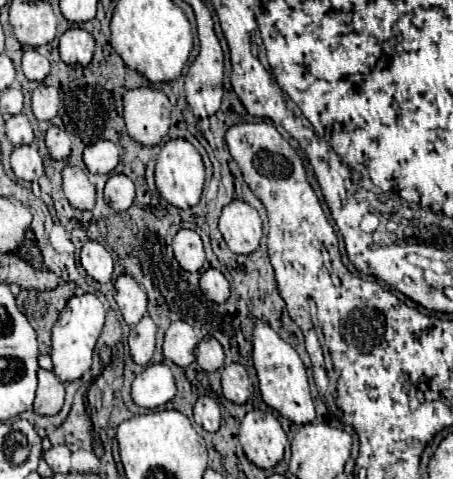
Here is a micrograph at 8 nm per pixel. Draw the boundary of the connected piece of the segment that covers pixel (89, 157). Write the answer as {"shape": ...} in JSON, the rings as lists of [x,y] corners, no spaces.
{"shape":[[[97,140],[85,148],[83,160],[91,174],[111,174],[119,164],[119,148],[111,140]]]}

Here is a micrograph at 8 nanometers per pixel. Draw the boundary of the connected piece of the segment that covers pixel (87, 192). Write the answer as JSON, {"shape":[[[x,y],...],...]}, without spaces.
{"shape":[[[77,166],[63,168],[63,190],[73,208],[91,210],[96,204],[96,189],[87,174]]]}

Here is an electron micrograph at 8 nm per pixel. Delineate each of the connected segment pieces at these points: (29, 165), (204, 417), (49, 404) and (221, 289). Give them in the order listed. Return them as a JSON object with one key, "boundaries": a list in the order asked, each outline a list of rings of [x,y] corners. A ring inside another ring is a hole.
{"boundaries":[[[[33,142],[27,146],[15,148],[11,154],[11,168],[15,176],[21,180],[27,180],[27,182],[39,180],[45,172],[43,172],[43,160],[37,152],[37,144]]],[[[201,396],[201,398],[195,402],[193,416],[195,416],[195,422],[197,422],[203,430],[207,430],[207,432],[219,430],[219,424],[221,424],[219,404],[217,404],[211,396]]],[[[39,370],[39,388],[35,396],[35,412],[43,416],[55,416],[63,408],[65,384],[47,370]]],[[[209,268],[209,270],[205,270],[205,272],[201,274],[199,286],[201,286],[203,294],[205,294],[209,300],[217,302],[217,304],[223,304],[223,302],[229,298],[229,282],[227,282],[227,278],[225,278],[219,270],[215,270],[215,268]]]]}

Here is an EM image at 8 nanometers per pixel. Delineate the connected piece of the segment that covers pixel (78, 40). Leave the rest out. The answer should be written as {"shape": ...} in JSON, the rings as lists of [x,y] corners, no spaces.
{"shape":[[[83,28],[67,30],[59,40],[61,60],[71,66],[77,66],[77,64],[87,66],[93,58],[93,50],[95,50],[95,40],[93,40],[91,32],[83,30]]]}

